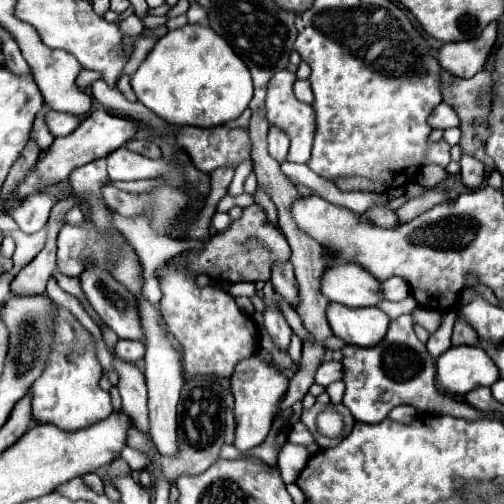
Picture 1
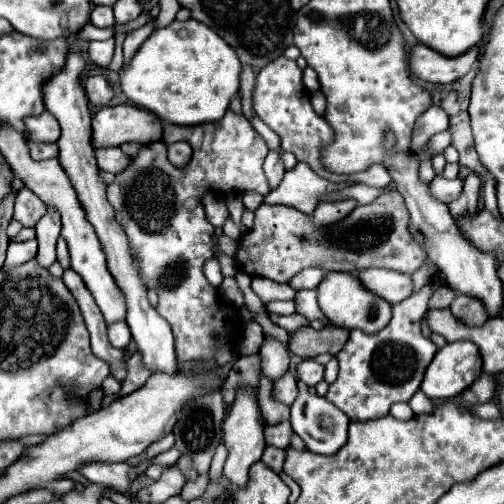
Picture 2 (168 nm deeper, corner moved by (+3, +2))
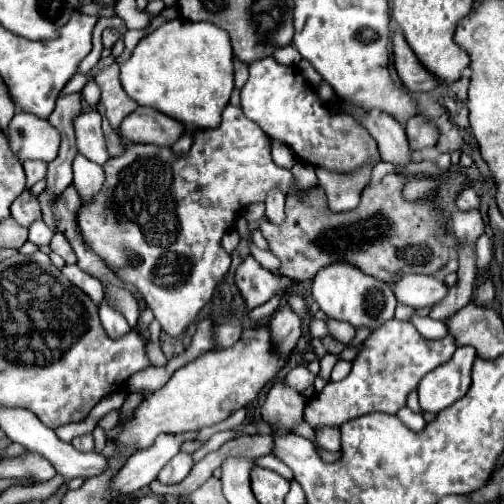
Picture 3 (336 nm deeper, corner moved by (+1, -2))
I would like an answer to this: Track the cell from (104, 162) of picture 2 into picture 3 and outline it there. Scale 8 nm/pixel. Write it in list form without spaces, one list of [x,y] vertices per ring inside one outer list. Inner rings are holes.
[[[84,112],[74,120],[76,128],[76,144],[78,152],[84,154],[88,160],[104,166],[110,158],[102,134],[102,116],[98,112]]]

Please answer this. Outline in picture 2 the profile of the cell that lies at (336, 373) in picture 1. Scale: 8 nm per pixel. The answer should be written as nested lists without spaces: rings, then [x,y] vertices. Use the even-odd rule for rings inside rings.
[[[302,360],[296,366],[296,376],[302,380],[306,386],[316,386],[324,378],[324,366],[316,364],[314,360]]]

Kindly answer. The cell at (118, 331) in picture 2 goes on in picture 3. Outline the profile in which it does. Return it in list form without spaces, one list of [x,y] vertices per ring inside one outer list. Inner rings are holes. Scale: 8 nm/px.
[[[106,300],[100,304],[100,322],[102,322],[106,334],[110,338],[114,338],[114,340],[116,338],[122,338],[124,334],[128,334],[132,330],[128,326],[128,322],[124,320],[124,316],[120,312],[116,312],[112,306],[108,306]]]

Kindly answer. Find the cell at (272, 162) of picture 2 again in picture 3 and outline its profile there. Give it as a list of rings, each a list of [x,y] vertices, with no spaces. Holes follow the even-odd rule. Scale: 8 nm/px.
[[[274,188],[266,196],[266,218],[272,222],[284,220],[284,192],[280,188]]]

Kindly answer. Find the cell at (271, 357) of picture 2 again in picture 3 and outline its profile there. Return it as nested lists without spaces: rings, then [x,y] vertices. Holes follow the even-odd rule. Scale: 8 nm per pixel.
[[[276,380],[266,396],[262,418],[266,422],[276,422],[284,428],[292,428],[296,422],[302,420],[304,410],[304,398],[298,390],[290,388],[286,380]]]

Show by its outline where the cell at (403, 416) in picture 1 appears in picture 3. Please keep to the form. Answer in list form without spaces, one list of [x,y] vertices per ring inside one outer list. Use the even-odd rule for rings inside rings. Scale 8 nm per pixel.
[[[404,406],[404,408],[400,408],[398,412],[396,412],[396,416],[410,428],[410,430],[420,430],[420,428],[424,428],[424,418],[422,418],[422,414],[416,414],[416,412],[412,412],[408,406]]]

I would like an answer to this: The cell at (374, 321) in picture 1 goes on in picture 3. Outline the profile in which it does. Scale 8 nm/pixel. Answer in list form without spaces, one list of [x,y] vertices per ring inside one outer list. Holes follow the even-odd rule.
[[[330,264],[328,268],[322,268],[312,280],[312,296],[326,316],[348,322],[354,328],[366,326],[376,330],[394,316],[396,308],[396,298],[390,284],[372,278],[358,268],[352,268],[350,264]]]

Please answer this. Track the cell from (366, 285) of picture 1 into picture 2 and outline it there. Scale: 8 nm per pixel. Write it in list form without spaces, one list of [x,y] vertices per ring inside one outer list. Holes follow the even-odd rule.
[[[368,268],[368,270],[356,272],[356,276],[370,292],[378,294],[390,304],[398,304],[414,292],[412,278],[402,272],[390,272],[386,268]]]

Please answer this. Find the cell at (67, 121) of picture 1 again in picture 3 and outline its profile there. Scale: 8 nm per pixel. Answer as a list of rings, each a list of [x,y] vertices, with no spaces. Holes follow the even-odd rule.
[[[16,114],[10,124],[10,148],[24,160],[44,160],[52,162],[60,148],[60,132],[42,118],[32,114]]]

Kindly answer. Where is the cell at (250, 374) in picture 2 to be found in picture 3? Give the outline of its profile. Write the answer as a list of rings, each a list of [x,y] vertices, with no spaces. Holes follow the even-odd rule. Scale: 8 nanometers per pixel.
[[[284,306],[280,312],[276,312],[270,320],[270,342],[276,346],[276,350],[284,356],[288,356],[288,352],[292,352],[292,348],[296,346],[298,338],[302,336],[302,320],[298,318],[298,314],[294,314],[288,306]]]

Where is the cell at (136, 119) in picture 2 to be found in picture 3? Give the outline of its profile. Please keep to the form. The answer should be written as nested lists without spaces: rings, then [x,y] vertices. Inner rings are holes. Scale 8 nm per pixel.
[[[138,108],[120,122],[118,132],[124,140],[134,144],[158,144],[170,148],[184,134],[184,126],[158,110]]]

